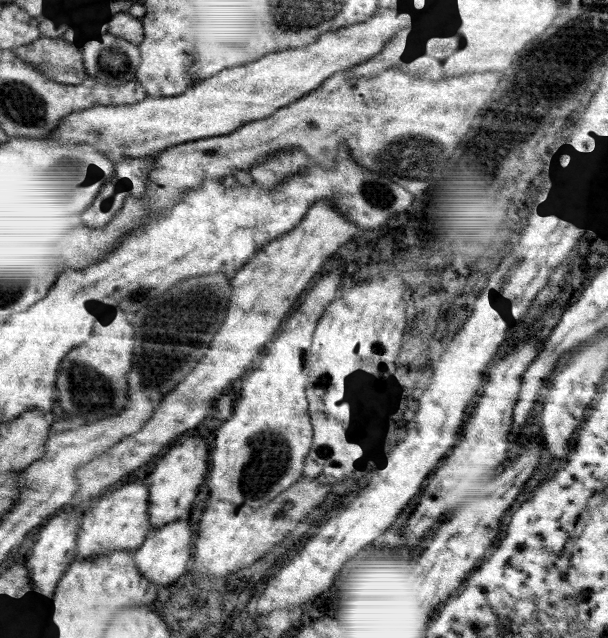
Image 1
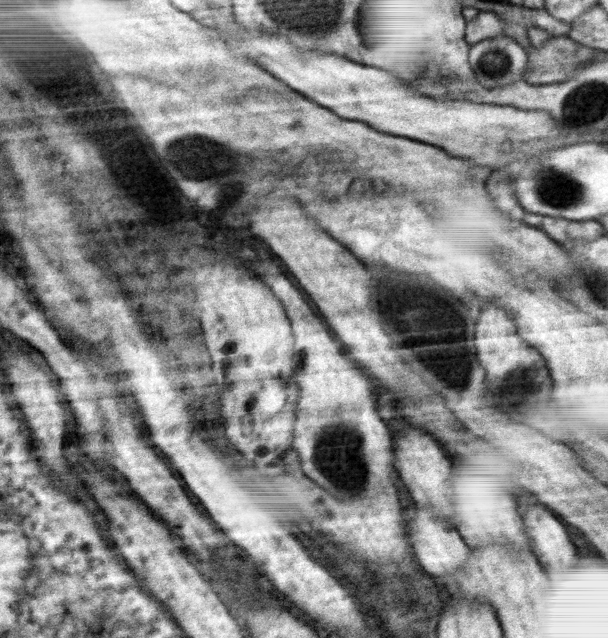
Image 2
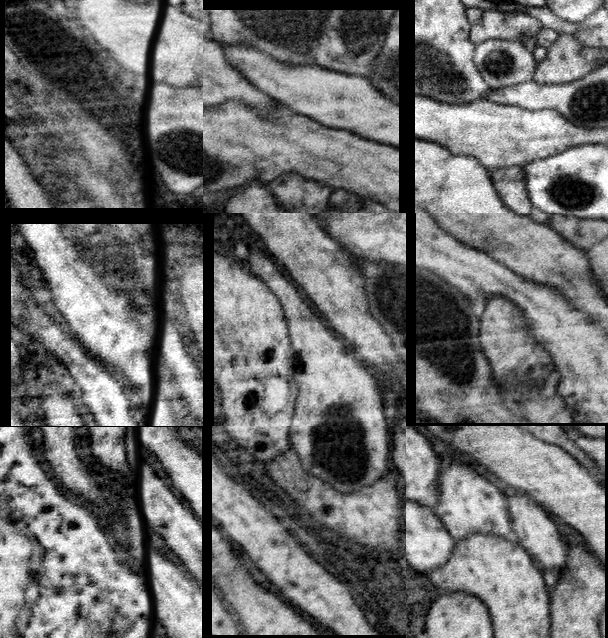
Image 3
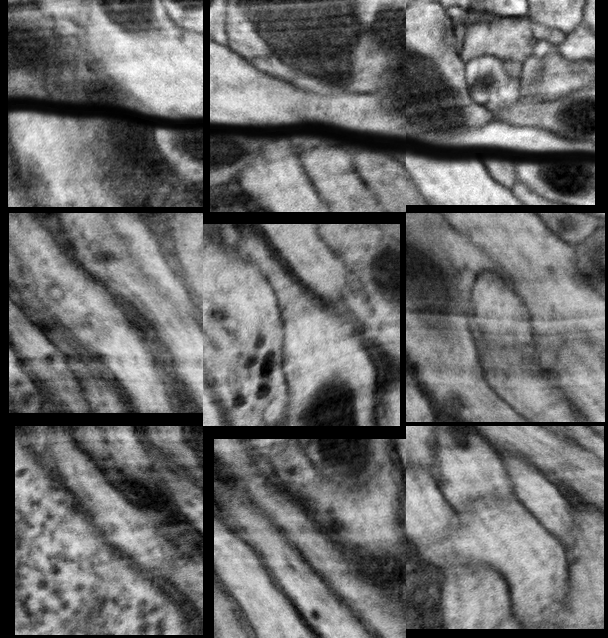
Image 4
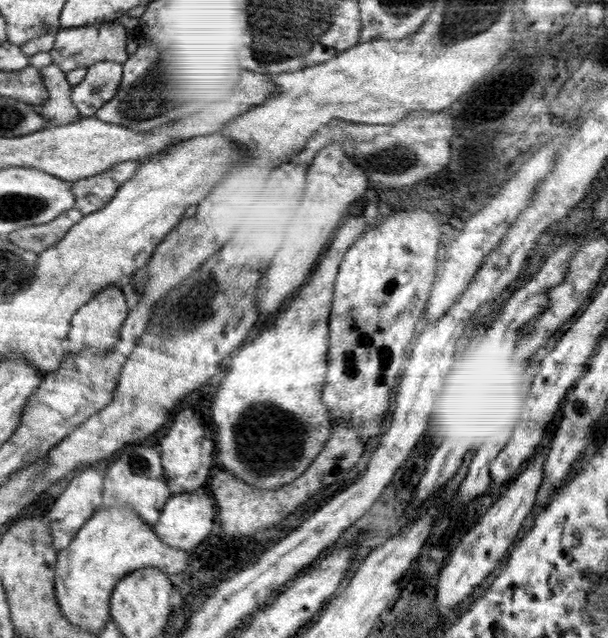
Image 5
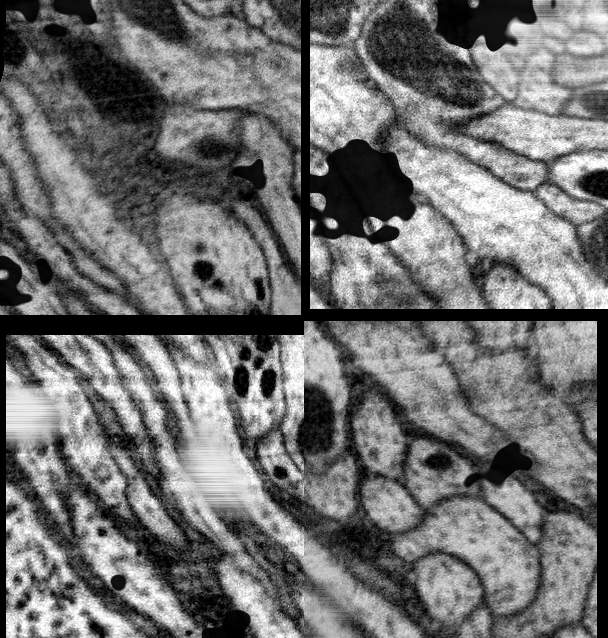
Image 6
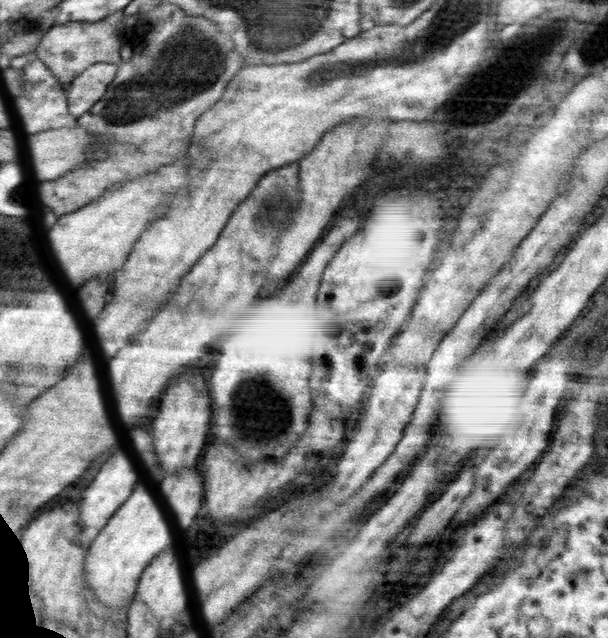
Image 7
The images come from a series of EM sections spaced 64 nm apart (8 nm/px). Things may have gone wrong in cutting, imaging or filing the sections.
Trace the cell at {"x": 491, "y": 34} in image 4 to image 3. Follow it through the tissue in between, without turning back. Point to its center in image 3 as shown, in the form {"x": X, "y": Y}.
{"x": 497, "y": 25}

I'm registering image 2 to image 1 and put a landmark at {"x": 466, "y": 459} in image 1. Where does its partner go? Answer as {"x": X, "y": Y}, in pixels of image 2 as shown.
{"x": 141, "y": 459}

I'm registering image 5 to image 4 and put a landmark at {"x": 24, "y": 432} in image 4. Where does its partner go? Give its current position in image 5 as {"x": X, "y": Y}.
{"x": 584, "y": 436}

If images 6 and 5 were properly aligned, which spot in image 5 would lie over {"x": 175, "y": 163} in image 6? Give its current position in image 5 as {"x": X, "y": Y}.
{"x": 429, "y": 171}

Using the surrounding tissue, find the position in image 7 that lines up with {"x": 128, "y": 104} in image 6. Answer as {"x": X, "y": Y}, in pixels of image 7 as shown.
{"x": 477, "y": 106}

